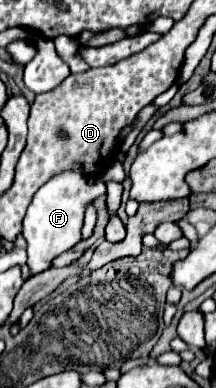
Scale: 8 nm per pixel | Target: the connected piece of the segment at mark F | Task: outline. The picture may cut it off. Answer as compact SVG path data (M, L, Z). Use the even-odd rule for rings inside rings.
M69 169L55 175L35 193L23 219L23 237L27 239L27 255L29 255L27 265L33 275L49 269L53 257L69 251L77 241L81 241L85 211L93 203L93 199L103 193L105 183L101 183L101 179L97 177L79 173L79 169Z

